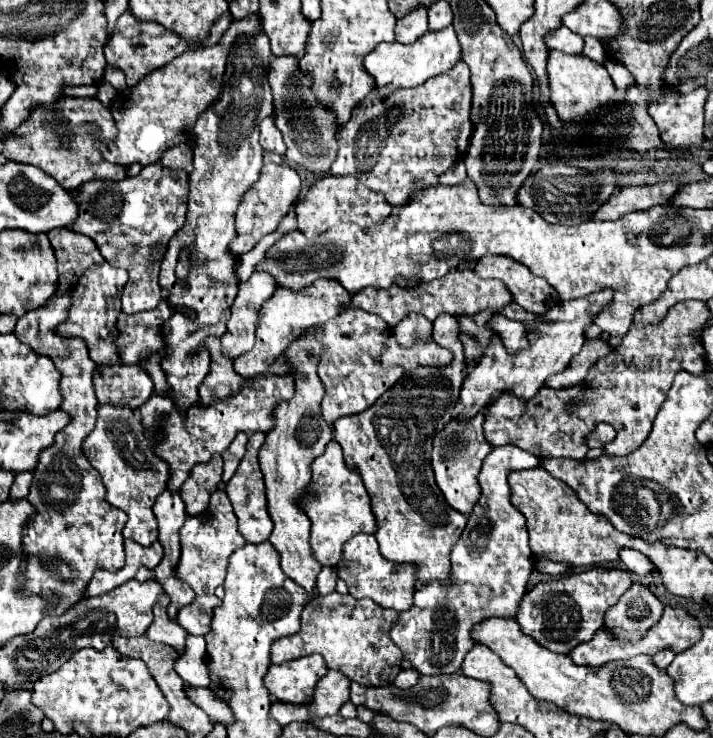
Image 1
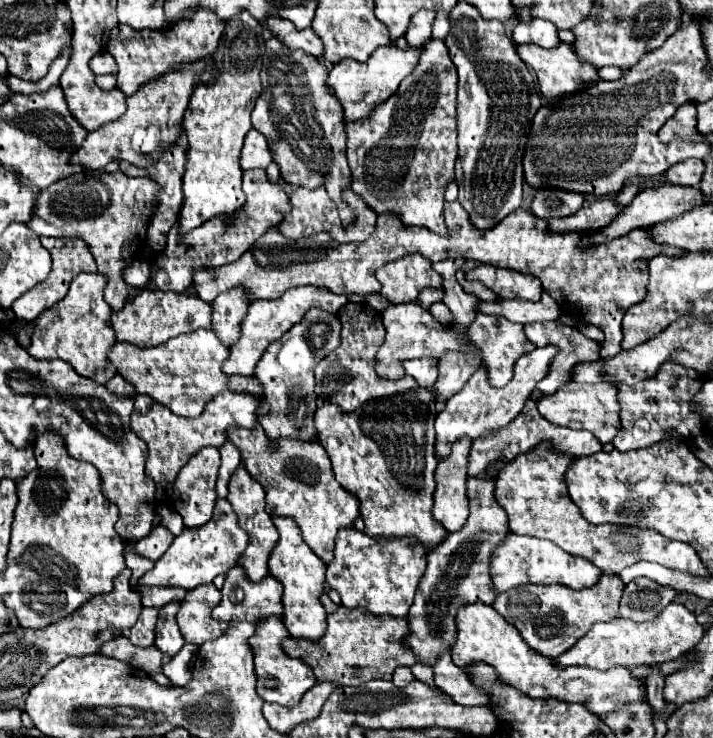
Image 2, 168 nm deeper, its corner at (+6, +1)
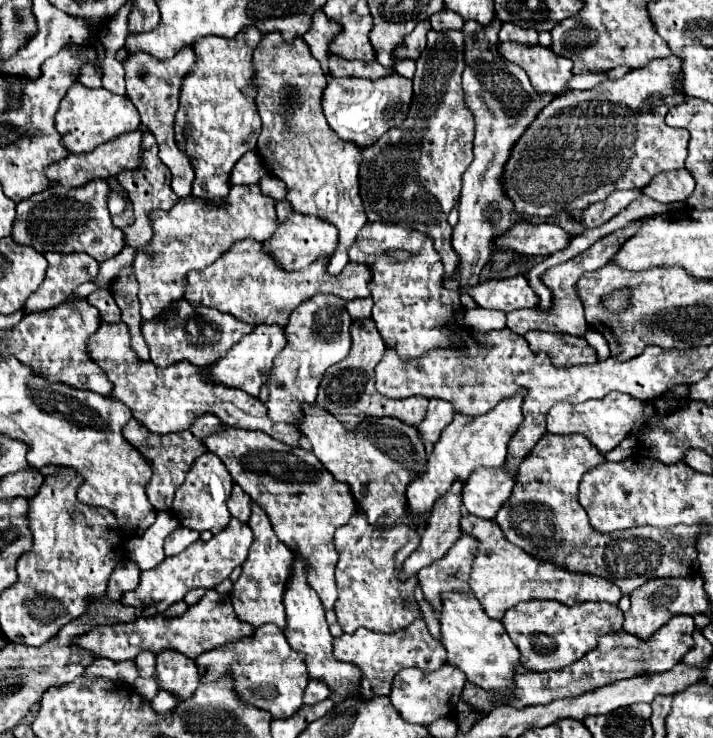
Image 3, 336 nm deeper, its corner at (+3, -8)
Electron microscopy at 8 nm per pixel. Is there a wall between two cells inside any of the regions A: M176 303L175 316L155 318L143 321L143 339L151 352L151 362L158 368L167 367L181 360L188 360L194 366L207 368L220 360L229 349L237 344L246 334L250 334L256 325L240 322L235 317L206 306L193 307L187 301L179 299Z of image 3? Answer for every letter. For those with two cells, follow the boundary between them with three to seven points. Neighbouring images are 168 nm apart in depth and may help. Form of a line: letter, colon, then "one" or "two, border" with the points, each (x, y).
A: one

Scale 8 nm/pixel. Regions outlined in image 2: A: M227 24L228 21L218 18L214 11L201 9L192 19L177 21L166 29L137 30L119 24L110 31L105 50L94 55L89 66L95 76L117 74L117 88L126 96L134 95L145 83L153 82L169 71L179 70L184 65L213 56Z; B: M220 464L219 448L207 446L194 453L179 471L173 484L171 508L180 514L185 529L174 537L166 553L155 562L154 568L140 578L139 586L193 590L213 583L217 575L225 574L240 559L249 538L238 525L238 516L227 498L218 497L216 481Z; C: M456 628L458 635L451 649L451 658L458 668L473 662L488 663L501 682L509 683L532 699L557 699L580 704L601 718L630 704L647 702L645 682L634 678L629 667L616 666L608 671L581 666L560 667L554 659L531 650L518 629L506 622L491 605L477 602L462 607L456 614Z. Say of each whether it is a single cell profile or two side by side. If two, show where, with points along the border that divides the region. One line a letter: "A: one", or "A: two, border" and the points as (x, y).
A: two, border (104, 50), (114, 59), (117, 65), (117, 74)
B: two, border (219, 498), (213, 506), (211, 517), (206, 522), (199, 526), (188, 526), (185, 528)
C: one

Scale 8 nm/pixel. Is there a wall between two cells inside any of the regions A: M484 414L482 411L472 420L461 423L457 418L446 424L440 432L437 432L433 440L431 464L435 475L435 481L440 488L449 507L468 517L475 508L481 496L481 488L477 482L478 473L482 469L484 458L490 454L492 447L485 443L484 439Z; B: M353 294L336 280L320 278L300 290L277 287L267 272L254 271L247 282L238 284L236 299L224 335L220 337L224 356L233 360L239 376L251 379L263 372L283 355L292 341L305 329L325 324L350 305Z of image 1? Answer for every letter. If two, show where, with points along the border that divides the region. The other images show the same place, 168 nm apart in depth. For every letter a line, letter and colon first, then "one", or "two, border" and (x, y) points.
A: one
B: two, border (277, 287), (259, 307), (252, 346), (233, 360)

